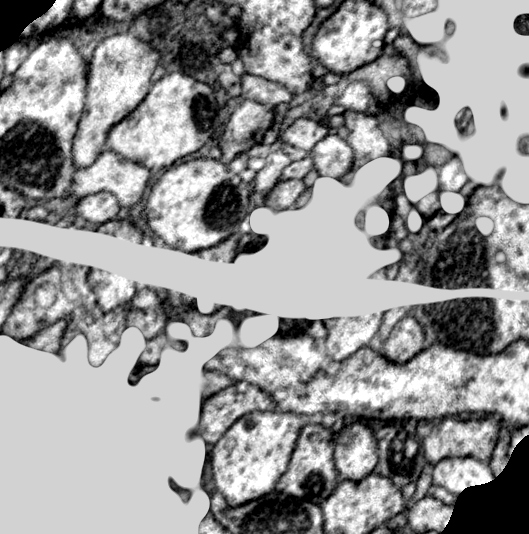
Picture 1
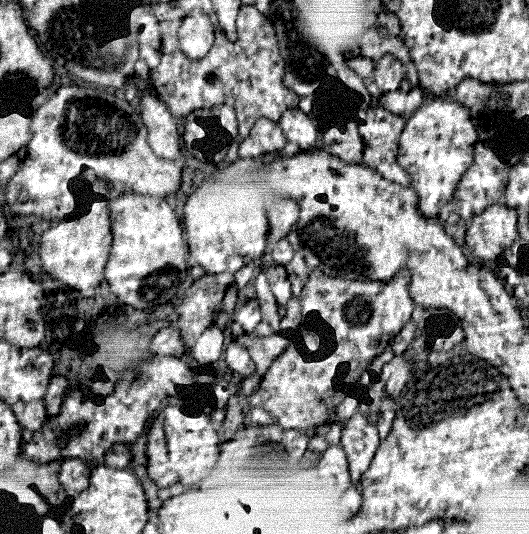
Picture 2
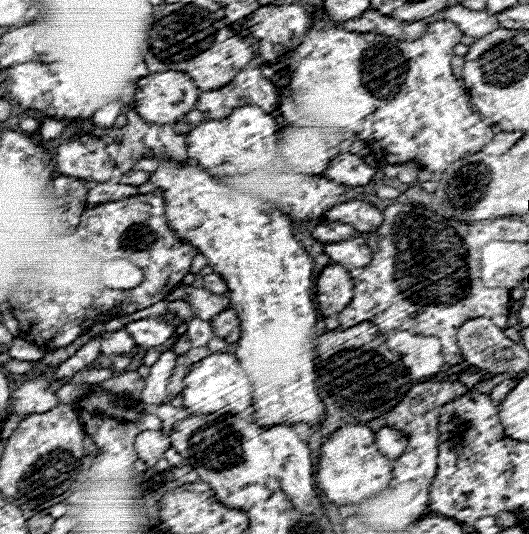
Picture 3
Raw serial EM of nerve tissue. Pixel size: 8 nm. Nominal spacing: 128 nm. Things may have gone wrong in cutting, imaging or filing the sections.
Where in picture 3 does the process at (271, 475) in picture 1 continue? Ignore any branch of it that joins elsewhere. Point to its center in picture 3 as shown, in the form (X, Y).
(248, 141)

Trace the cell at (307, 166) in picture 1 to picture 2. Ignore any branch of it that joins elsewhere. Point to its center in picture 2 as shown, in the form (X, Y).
(269, 315)

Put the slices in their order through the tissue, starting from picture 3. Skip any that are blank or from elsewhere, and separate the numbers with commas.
3, 2, 1

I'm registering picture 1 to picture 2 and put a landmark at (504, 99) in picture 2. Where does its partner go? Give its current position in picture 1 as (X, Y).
(259, 533)

